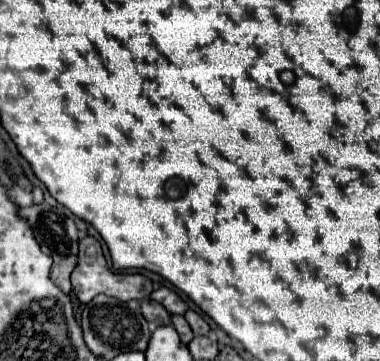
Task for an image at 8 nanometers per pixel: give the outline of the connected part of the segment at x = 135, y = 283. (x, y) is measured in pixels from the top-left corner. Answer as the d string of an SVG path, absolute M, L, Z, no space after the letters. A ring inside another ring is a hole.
M87 236L79 242L79 264L71 274L71 282L73 282L73 292L75 292L75 296L81 304L89 304L97 294L107 294L107 296L113 296L117 300L127 302L127 300L133 300L133 298L135 300L145 300L153 292L151 280L141 276L141 274L111 272L105 266L105 258L101 254L101 244L93 236Z

